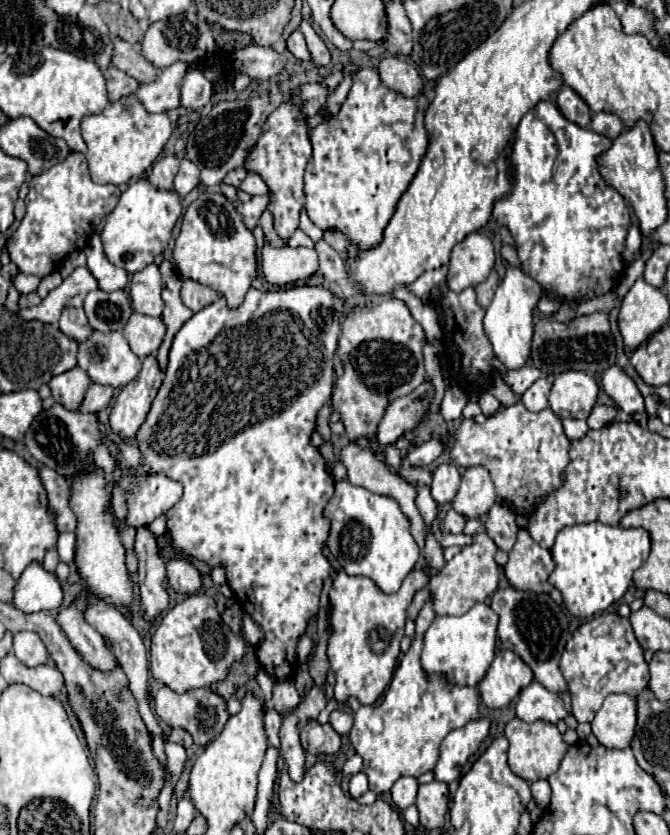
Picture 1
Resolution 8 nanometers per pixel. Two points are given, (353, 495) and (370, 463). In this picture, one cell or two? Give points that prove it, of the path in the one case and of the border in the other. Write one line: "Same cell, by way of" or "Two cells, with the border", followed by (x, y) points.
Two cells, with the border (347, 478), (356, 486), (363, 486), (366, 490), (371, 490), (376, 494), (391, 496), (400, 505), (400, 510), (404, 516)

